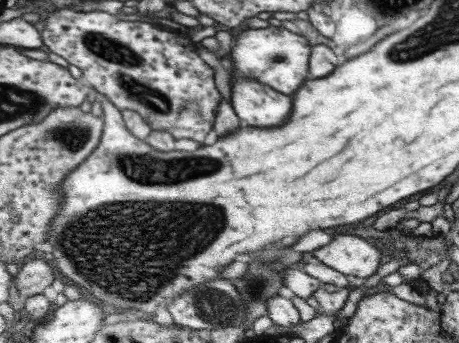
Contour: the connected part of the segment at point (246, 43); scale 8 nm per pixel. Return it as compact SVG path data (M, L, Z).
M268 25L265 28L248 28L240 32L228 55L232 60L231 76L252 78L260 84L270 86L276 92L292 94L302 82L310 78L308 60L311 56L311 46L308 40L282 26Z

